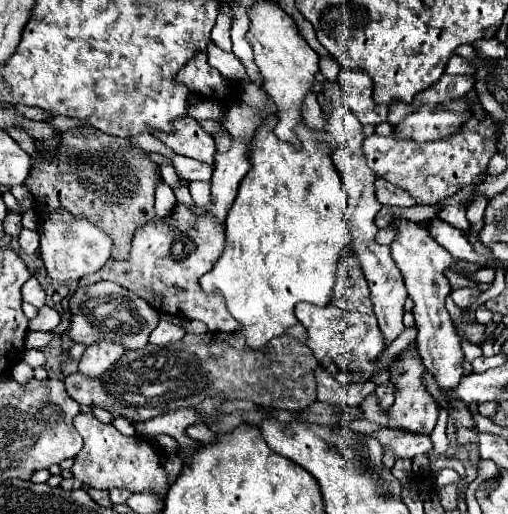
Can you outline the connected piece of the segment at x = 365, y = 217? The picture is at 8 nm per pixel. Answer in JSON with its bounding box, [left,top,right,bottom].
[324,83,406,345]

